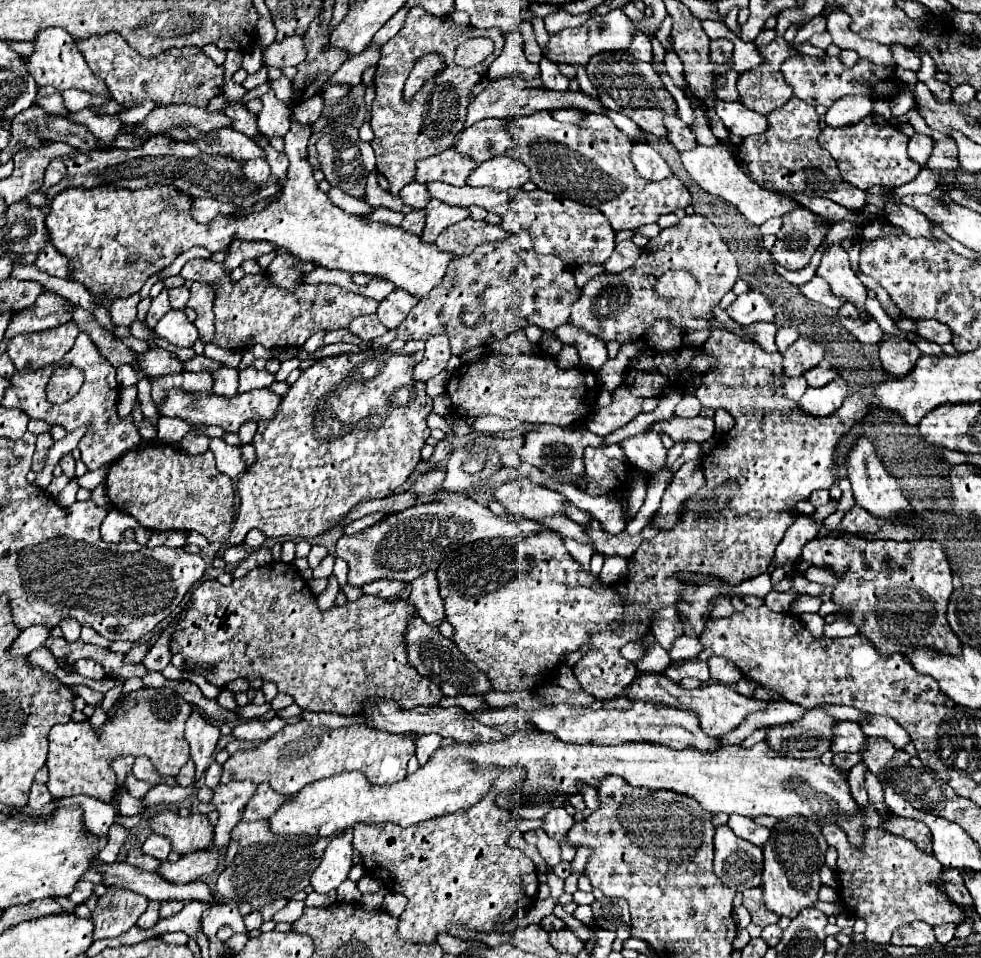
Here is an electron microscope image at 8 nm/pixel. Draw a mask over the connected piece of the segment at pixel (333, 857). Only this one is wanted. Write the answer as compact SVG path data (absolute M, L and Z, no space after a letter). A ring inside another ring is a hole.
M350 830L336 832L334 838L330 838L324 856L320 860L320 866L314 870L310 884L316 892L330 892L336 890L346 878L352 868L352 840Z

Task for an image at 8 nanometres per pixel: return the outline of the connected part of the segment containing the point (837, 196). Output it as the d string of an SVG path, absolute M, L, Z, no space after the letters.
M796 96L790 98L784 106L772 110L766 114L766 120L768 120L768 130L764 134L756 134L756 136L748 136L748 138L742 138L742 144L736 146L734 150L734 156L736 156L736 162L738 166L744 170L746 176L754 178L754 174L748 170L746 164L756 164L756 178L754 182L772 192L772 194L778 194L778 196L786 196L786 198L794 198L796 194L808 194L808 196L824 196L824 198L830 198L834 200L836 204L842 204L844 208L848 210L862 210L864 204L866 204L866 196L862 190L856 190L854 186L848 186L848 182L844 182L840 178L840 172L838 172L838 166L834 162L834 158L818 144L818 134L820 134L820 118L816 114L816 110L812 106L808 106L806 102L800 102Z

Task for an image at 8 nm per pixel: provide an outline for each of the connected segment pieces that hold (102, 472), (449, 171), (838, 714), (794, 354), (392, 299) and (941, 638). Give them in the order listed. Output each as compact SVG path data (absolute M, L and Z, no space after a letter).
M104 464L104 466L100 466L100 468L94 470L94 472L86 472L82 478L78 478L78 484L84 486L84 488L88 488L88 490L96 488L98 484L102 484L102 482L106 480L108 468L110 468L110 464Z
M450 148L438 156L416 162L416 182L424 184L424 182L438 180L454 186L464 186L474 164L476 162L464 158L454 148Z
M828 706L828 712L836 718L836 720L860 720L862 716L868 718L868 714L862 714L856 708L848 708L848 706Z
M798 338L784 354L784 372L788 376L800 376L806 370L810 370L812 366L818 366L824 358L824 350L818 342L814 340L806 340L806 338Z
M394 290L388 298L384 298L378 306L378 318L386 328L396 328L408 314L410 310L418 304L418 300L408 294L406 290Z
M826 536L806 542L800 558L816 568L830 570L836 578L832 602L840 610L826 616L826 623L850 620L886 658L894 652L912 654L922 648L932 648L938 654L960 654L962 642L946 620L946 606L954 592L952 568L936 540L896 542Z

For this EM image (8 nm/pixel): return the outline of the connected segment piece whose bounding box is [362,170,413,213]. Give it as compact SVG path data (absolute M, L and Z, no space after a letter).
M376 170L368 174L368 182L366 182L366 190L364 190L364 198L362 202L370 204L373 207L385 207L396 212L408 213L413 210L413 207L404 204L400 198L394 197L390 193L383 191L377 182Z

